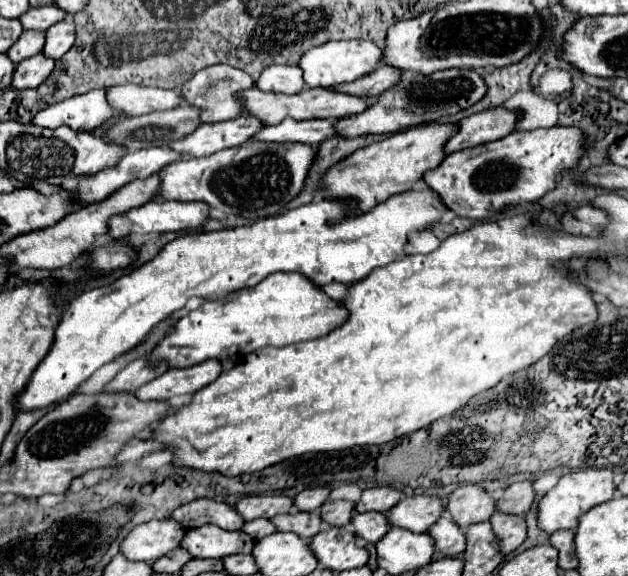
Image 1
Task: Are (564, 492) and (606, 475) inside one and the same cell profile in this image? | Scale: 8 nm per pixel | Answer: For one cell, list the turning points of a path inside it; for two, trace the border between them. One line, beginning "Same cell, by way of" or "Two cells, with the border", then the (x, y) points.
Same cell, by way of (585, 485)

